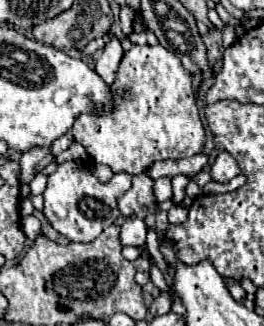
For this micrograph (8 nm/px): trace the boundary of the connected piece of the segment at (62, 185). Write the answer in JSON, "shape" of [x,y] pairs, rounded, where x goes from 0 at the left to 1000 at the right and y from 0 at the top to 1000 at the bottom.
{"shape":[[[239,497],[178,546],[178,577],[163,589],[170,638],[163,656],[186,687],[239,718],[261,742],[352,742],[398,699],[413,699],[443,663],[443,607],[496,577],[489,534],[436,534],[413,564],[383,564],[345,515],[314,497]]]}

